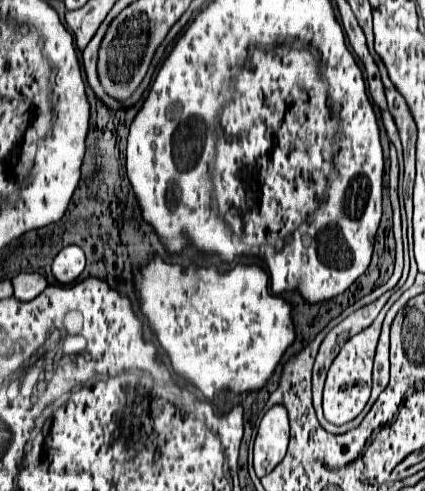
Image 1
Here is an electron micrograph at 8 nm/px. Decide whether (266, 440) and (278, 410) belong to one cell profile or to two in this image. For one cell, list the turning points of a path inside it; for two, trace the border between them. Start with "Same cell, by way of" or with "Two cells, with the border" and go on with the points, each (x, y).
Same cell, by way of (275, 426)

